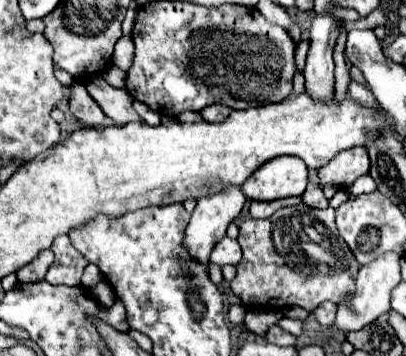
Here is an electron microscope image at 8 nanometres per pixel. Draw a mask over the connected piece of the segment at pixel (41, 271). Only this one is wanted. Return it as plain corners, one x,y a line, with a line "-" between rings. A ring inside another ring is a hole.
45,249
45,251
41,251
31,263
27,263
27,265
23,265
21,269
17,269
17,279
19,279
19,283
27,283
27,281
41,281
41,279
45,279
45,273
47,273
47,267
49,267
49,263
51,263
51,259
53,259
53,255
51,255
51,251
49,249

